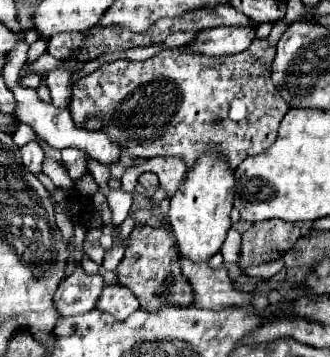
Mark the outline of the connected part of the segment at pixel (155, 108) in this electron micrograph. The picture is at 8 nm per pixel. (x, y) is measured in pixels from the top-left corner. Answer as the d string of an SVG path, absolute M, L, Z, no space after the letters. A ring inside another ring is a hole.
M254 39L254 43L234 55L226 57L208 57L208 55L194 55L190 51L190 45L182 47L172 47L172 49L162 49L154 57L146 61L130 61L130 59L116 59L112 63L100 65L94 73L84 75L74 81L72 91L72 103L70 103L70 113L72 119L78 127L90 117L90 115L102 115L102 131L110 135L112 141L116 141L124 151L130 151L132 157L140 159L152 159L158 155L178 155L184 159L188 167L196 163L196 159L210 149L210 143L218 147L230 167L238 167L246 157L258 155L266 151L278 135L278 125L290 105L278 95L270 71L272 71L272 61L276 55L276 47L268 43L268 39ZM242 97L248 113L246 117L236 123L228 119L228 109L230 103Z

